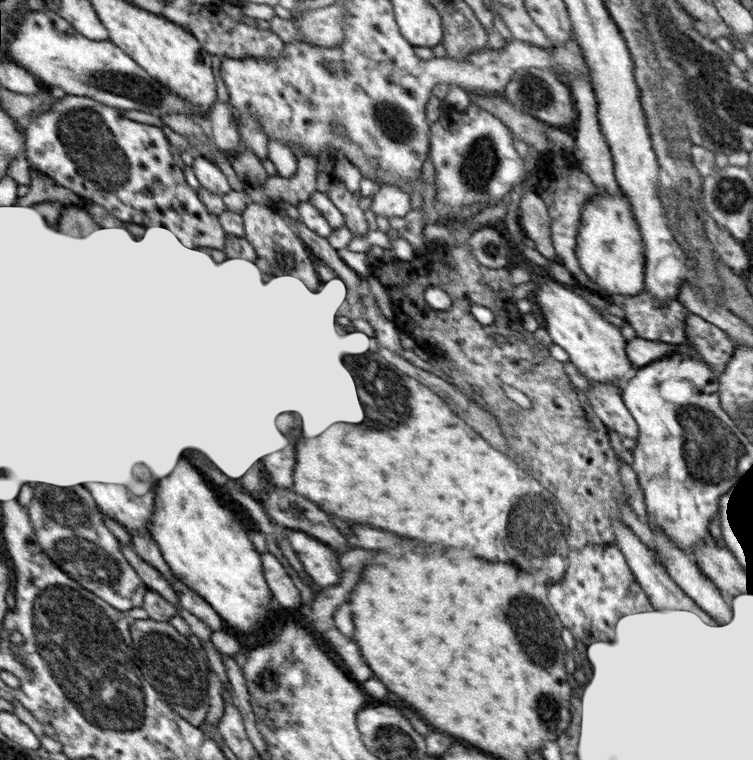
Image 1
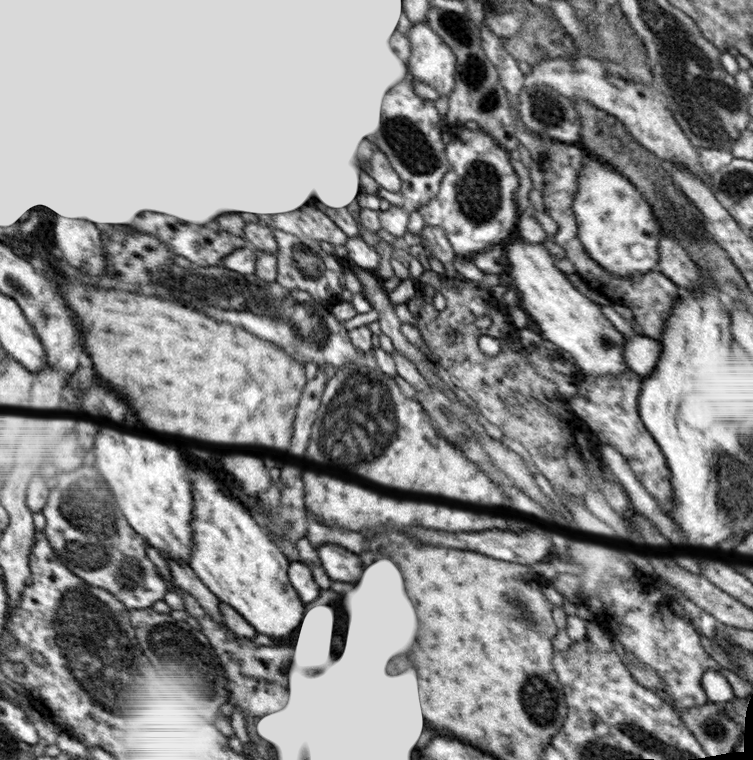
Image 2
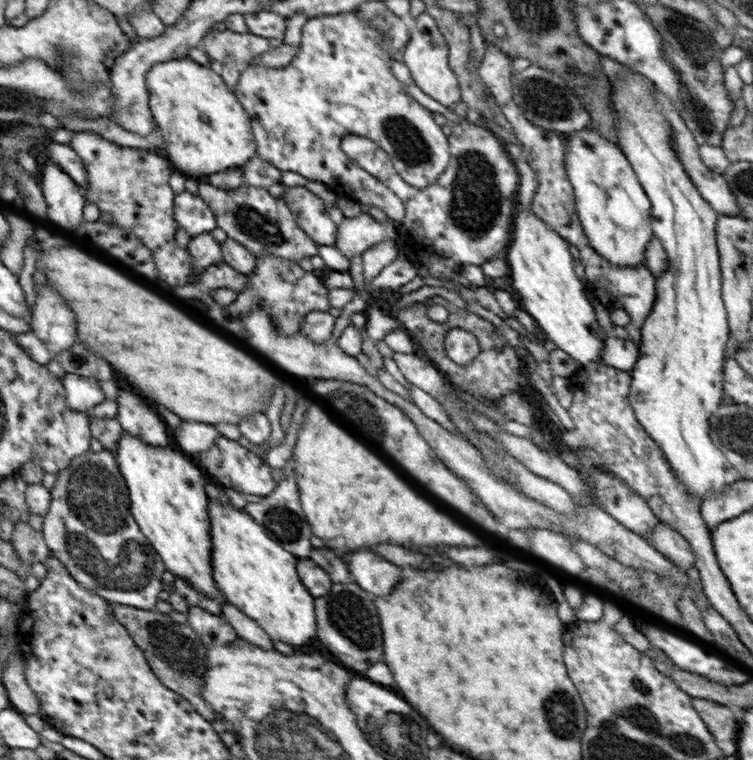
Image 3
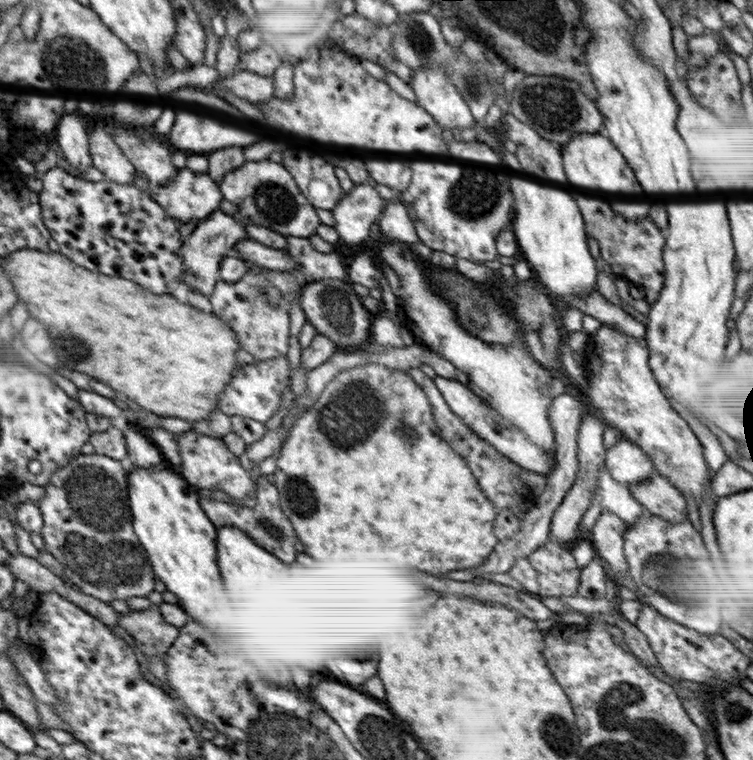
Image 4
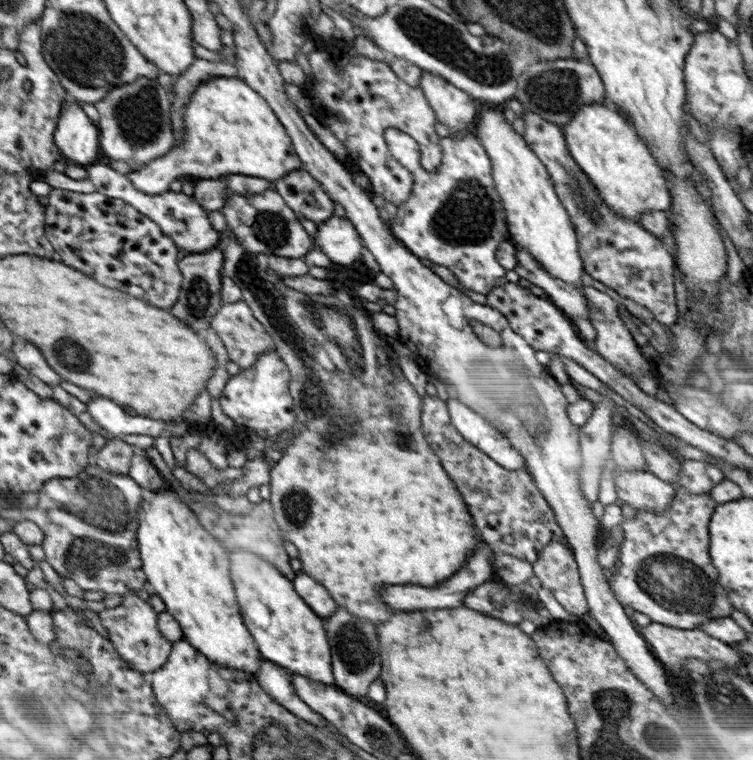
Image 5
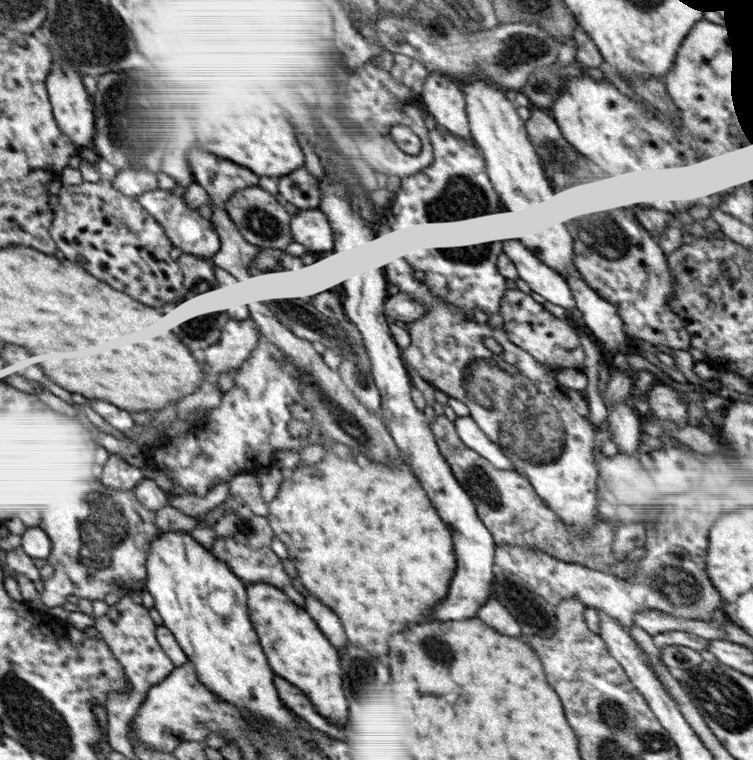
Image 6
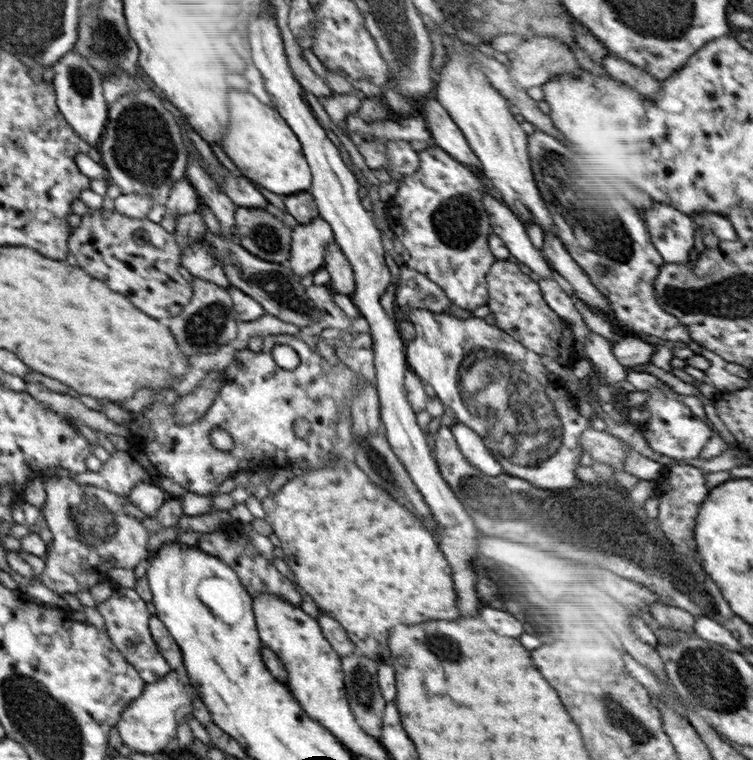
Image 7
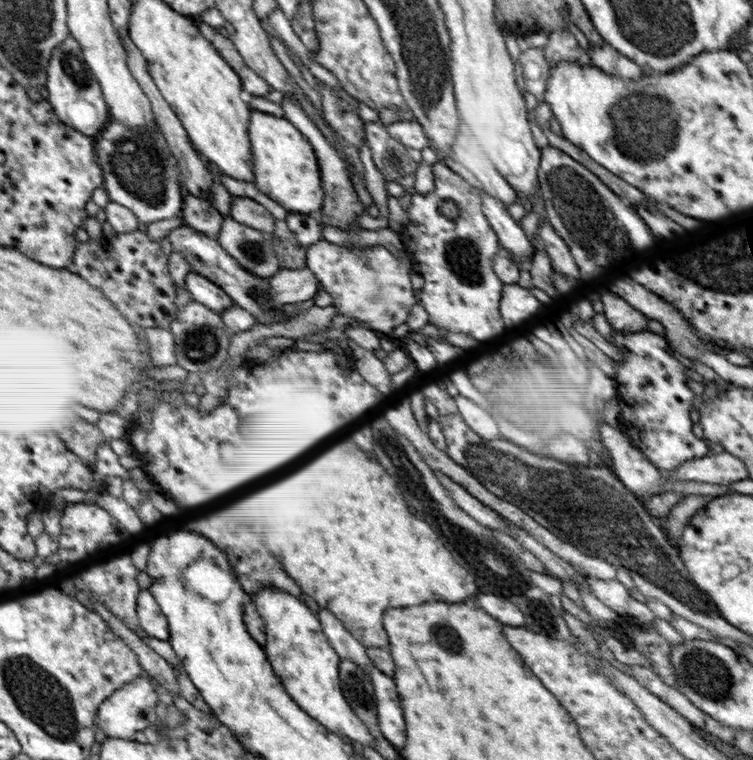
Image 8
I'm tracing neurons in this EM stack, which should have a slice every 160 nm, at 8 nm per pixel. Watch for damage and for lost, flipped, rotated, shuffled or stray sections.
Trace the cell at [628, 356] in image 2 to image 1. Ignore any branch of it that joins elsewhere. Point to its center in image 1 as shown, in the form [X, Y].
[643, 353]

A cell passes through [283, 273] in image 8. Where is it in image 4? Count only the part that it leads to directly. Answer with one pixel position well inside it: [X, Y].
[353, 215]

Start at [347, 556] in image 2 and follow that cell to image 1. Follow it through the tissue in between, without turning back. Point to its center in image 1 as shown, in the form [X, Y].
[320, 561]

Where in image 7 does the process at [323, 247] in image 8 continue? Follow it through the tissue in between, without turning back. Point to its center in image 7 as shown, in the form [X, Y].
[341, 278]

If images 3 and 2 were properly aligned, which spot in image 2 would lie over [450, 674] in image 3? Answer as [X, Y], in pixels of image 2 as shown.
[434, 668]

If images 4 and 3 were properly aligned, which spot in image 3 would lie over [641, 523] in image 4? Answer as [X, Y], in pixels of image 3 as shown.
[630, 547]

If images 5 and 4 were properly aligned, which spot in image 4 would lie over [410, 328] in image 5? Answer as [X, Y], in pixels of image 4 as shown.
[411, 317]

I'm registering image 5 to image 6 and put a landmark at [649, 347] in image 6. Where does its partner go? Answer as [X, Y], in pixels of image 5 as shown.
[645, 334]

